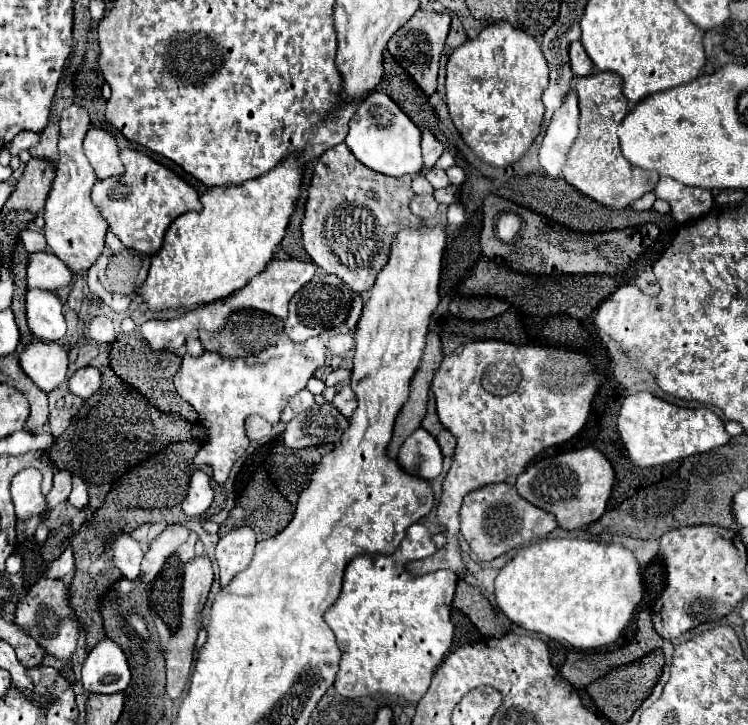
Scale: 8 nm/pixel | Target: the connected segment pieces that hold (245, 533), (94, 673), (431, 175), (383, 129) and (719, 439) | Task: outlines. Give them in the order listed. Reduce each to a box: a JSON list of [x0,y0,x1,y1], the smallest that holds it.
[[215,528,255,586],[81,640,131,694],[425,170,449,188],[345,92,421,176],[617,392,731,468]]

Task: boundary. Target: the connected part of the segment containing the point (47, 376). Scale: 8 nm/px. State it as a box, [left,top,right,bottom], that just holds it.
[19,340,67,392]

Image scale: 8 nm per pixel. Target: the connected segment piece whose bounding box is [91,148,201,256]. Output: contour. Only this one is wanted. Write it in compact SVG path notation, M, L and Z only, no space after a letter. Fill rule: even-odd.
M121 150L121 162L125 166L125 172L121 176L97 180L91 198L97 210L107 220L109 230L127 248L147 252L151 256L161 248L165 230L177 216L189 210L201 212L199 194L173 170L165 168L163 164L151 160L137 150Z

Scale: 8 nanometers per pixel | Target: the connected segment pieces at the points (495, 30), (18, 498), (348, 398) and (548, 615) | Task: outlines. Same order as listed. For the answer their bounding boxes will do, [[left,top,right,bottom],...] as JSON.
[[447,22,549,166],[11,470,47,520],[333,386,357,418],[495,538,643,648]]

